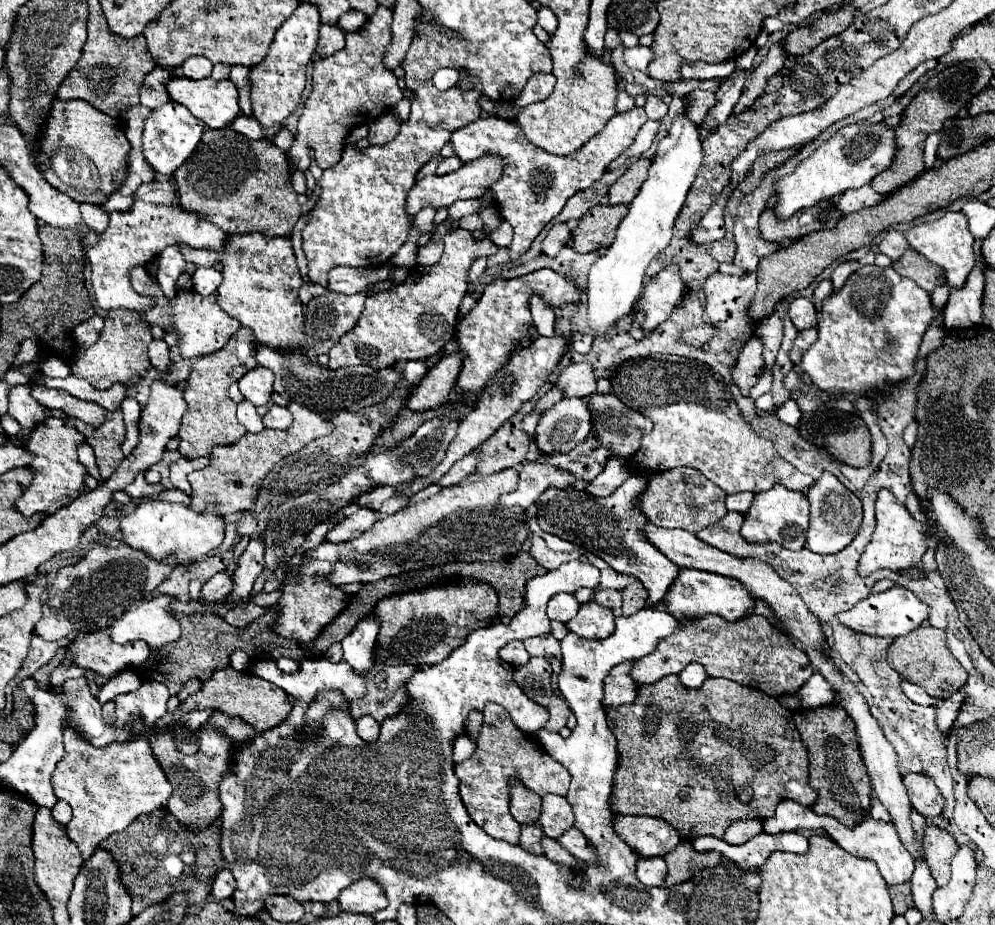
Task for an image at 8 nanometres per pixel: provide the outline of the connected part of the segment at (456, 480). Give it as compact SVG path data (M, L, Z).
M472 452L472 454L464 456L462 460L458 460L458 462L448 470L448 474L444 474L444 476L436 482L436 486L460 484L460 482L464 482L464 480L474 472L474 468L476 468L476 452Z

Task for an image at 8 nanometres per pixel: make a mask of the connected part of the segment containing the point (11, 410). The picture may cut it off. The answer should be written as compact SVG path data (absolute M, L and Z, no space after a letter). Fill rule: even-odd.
M14 386L8 394L8 414L18 421L20 426L32 428L36 422L46 418L46 408L30 398L28 386Z

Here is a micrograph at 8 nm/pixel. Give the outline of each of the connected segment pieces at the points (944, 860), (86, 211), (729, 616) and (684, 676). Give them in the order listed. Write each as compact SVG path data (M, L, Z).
M934 824L926 826L926 838L924 838L924 858L930 866L930 872L938 887L946 886L950 880L950 864L952 856L956 854L958 844L954 836Z
M80 204L80 210L82 210L82 216L84 216L84 222L90 228L94 228L96 232L106 230L108 220L110 220L108 212L104 212L100 206L94 206L94 204Z
M688 568L682 570L676 582L668 588L668 594L664 596L664 604L668 612L678 620L694 620L694 618L704 618L708 614L714 614L728 622L738 622L754 612L754 598L742 582L720 574L688 570Z
M690 664L688 668L684 668L680 672L678 678L680 678L680 682L684 682L686 688L698 688L708 676L706 676L706 672L704 672L704 668L700 664Z

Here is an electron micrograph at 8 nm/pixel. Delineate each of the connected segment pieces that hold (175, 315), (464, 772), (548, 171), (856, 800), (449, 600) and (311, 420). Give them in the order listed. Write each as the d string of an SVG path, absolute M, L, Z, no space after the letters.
M136 266L130 270L130 282L132 288L140 294L140 296L148 296L154 300L154 306L148 308L146 312L138 312L140 320L148 326L160 326L164 332L174 332L178 334L178 350L182 358L198 358L198 356L206 356L212 354L220 348L224 348L228 344L228 340L236 334L236 330L240 328L240 322L236 322L234 318L230 318L216 300L216 294L210 296L202 296L196 290L180 290L176 294L176 298L166 298L162 292L162 286L158 284L158 280L146 272L144 266Z
M488 704L482 710L484 722L478 736L478 748L476 752L460 762L456 766L456 774L460 776L460 798L466 804L466 810L472 820L478 822L478 826L490 834L492 838L508 840L512 844L518 844L518 824L510 814L508 802L508 780L510 776L522 778L524 785L540 796L544 794L558 794L566 796L570 786L570 774L560 766L556 760L552 760L534 740L534 736L528 736L520 732L512 720L508 718L508 712L498 704Z
M632 108L624 114L616 114L608 120L604 132L590 138L580 150L568 154L568 156L556 156L546 152L544 148L534 146L526 140L524 134L514 134L514 128L520 128L516 120L504 120L496 116L478 118L476 122L458 128L450 142L462 162L470 162L482 154L496 152L506 158L504 176L492 186L492 192L496 196L496 204L500 206L500 214L506 222L514 228L514 240L510 244L510 258L518 260L522 254L528 252L532 240L540 234L540 230L560 214L566 200L574 196L580 190L590 188L594 182L602 178L606 172L608 162L612 162L616 156L620 156L636 138L638 130L646 122L644 108Z
M826 704L816 710L800 710L794 714L796 728L802 736L802 744L808 750L810 760L810 786L818 792L816 802L810 806L820 816L832 816L840 824L854 828L862 824L870 810L870 778L864 770L856 730L852 718L846 714L844 708L836 704Z
M462 578L460 584L384 598L384 602L378 602L372 616L380 622L374 648L376 664L398 666L408 662L414 666L432 666L462 646L472 630L494 624L498 616L498 596L490 584Z
M290 402L288 410L294 414L294 422L288 430L268 430L264 428L260 434L246 434L240 438L236 444L230 446L220 446L214 448L210 454L210 464L202 470L196 470L188 474L188 482L192 486L192 508L194 510L204 510L208 504L218 504L224 514L234 514L234 512L244 512L252 510L256 504L256 498L262 490L264 478L274 470L274 466L284 460L288 454L294 454L302 450L306 444L312 440L330 434L334 430L332 422L328 418L322 418L314 410Z

